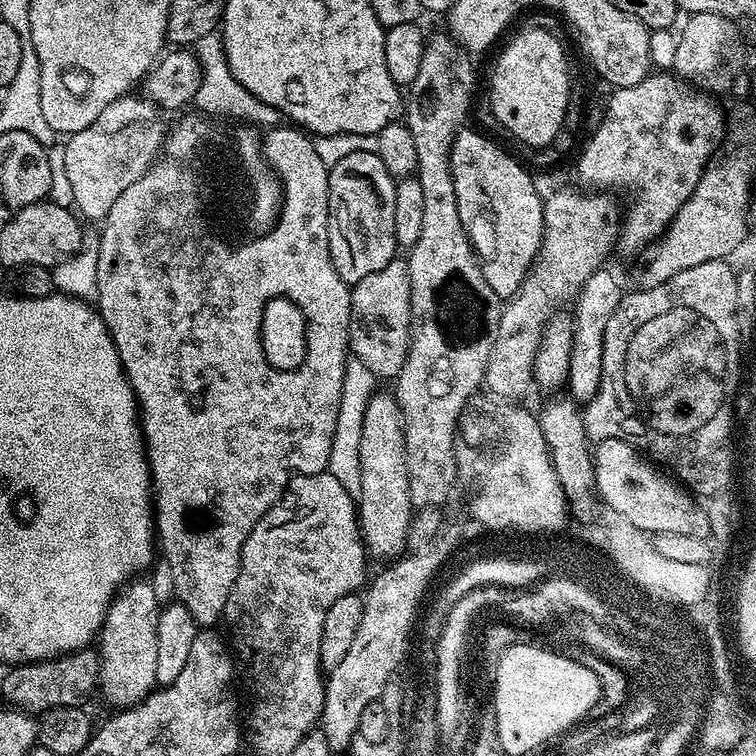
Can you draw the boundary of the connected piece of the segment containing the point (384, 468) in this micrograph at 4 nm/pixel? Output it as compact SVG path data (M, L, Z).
M391 391L380 392L377 396L372 396L368 400L368 405L362 409L362 442L358 445L358 455L362 457L362 486L358 497L358 519L360 521L360 534L364 537L364 547L371 556L392 556L388 558L399 558L405 555L408 546L408 531L410 522L414 515L412 499L410 498L410 474L406 466L406 438L404 437L404 419L400 413L400 407L396 401L395 395Z

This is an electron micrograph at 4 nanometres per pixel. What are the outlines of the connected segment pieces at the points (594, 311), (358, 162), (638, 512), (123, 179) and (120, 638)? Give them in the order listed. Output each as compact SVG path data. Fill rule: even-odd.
M607 267L597 269L588 278L574 297L576 309L570 312L572 321L572 345L570 346L570 370L566 381L566 392L576 404L588 404L598 394L602 382L602 342L606 338L606 326L618 310L622 289L620 280Z
M375 151L346 154L328 169L328 241L334 270L350 286L362 282L366 274L382 270L397 259L394 238L394 190L396 180L382 166Z
M618 438L599 441L592 453L592 465L599 499L632 522L640 532L690 534L701 538L709 535L707 514L700 504L696 505L697 497L626 442Z
M143 95L119 96L110 102L110 106L106 106L106 110L102 110L102 114L98 114L98 118L94 118L94 122L90 122L90 126L86 126L86 130L78 130L67 137L64 176L72 191L71 203L85 221L103 221L122 190L134 186L134 182L146 174L161 151L166 135L166 128L160 125L159 115L161 113L156 105Z
M136 578L124 585L113 597L112 604L108 607L108 613L104 619L104 627L98 633L100 648L100 683L99 695L104 695L108 704L113 704L113 709L123 710L133 708L138 702L142 702L157 687L156 667L158 663L158 614L161 606L151 589L149 581L144 578Z

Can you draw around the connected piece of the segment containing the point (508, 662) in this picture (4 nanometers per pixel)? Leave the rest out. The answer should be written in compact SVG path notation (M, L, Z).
M514 642L500 655L498 662L498 678L494 681L498 694L498 731L504 736L504 748L508 748L508 752L524 752L532 744L540 744L540 740L563 737L583 721L580 719L595 704L601 703L602 680L588 672L587 663L551 656L548 647L539 644L539 648L538 644Z

